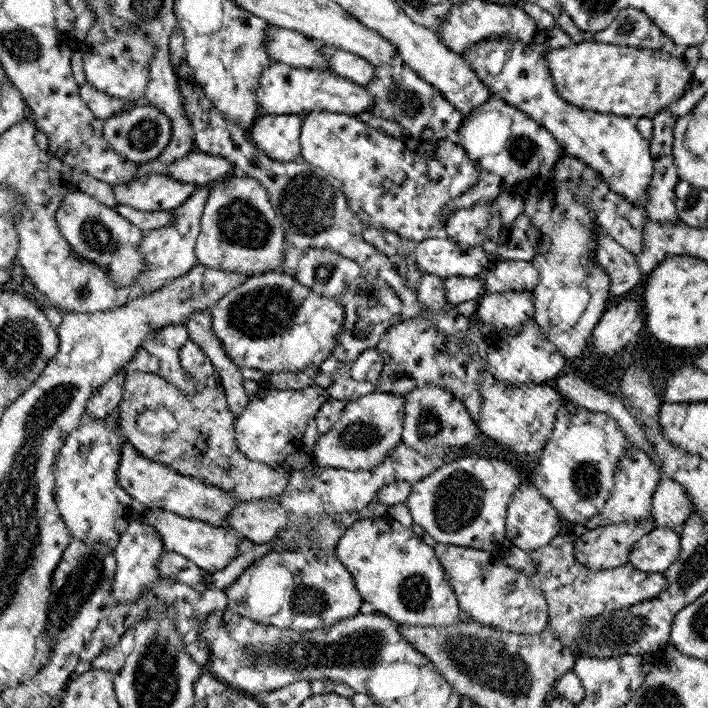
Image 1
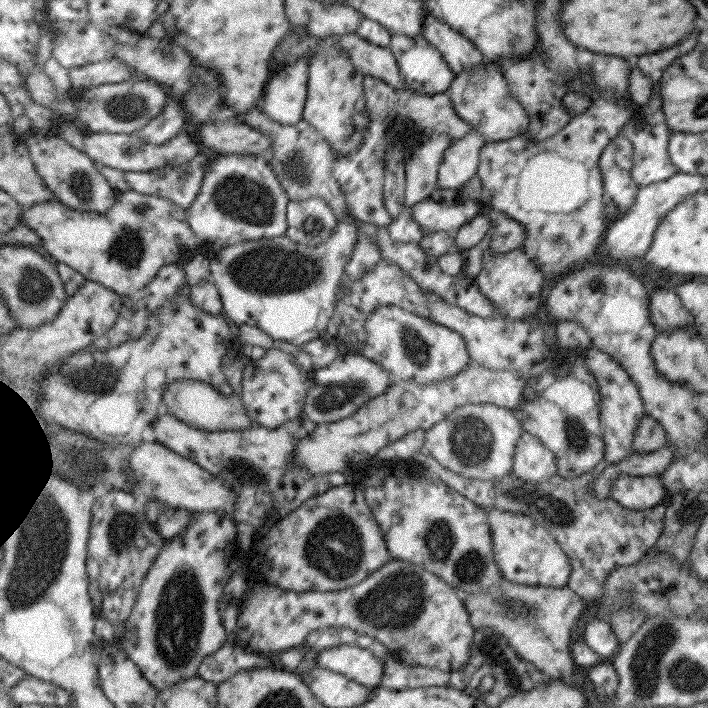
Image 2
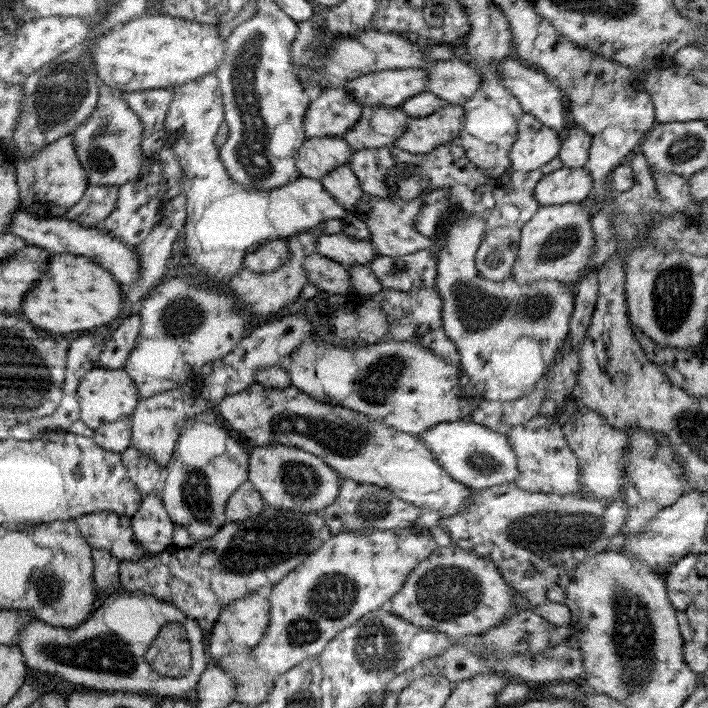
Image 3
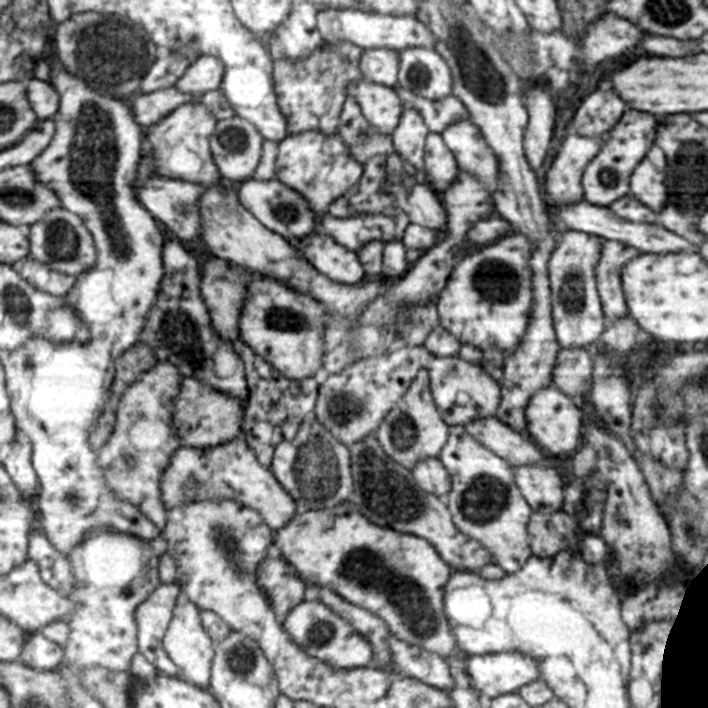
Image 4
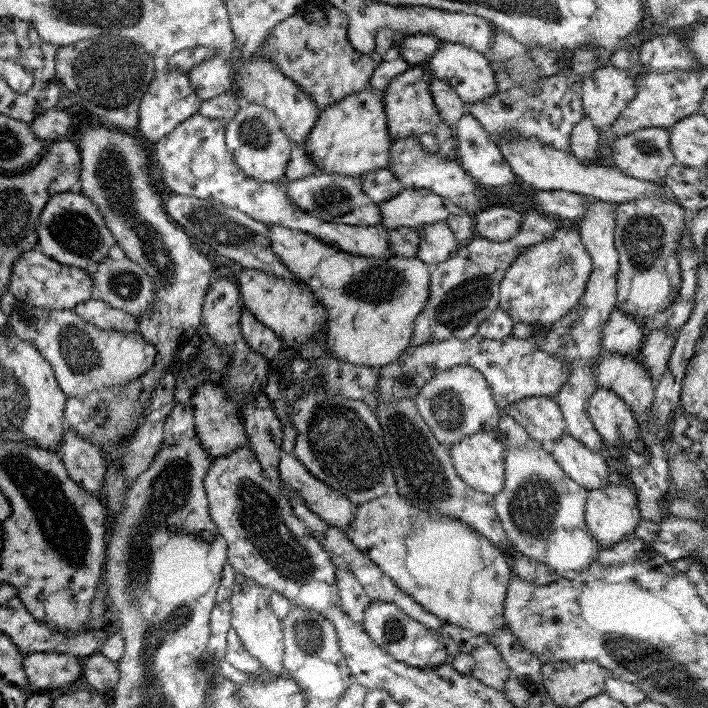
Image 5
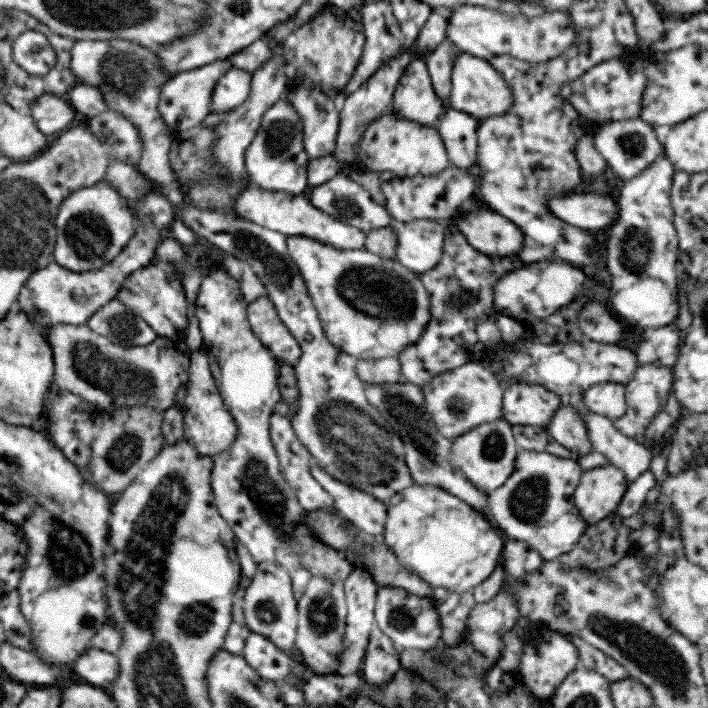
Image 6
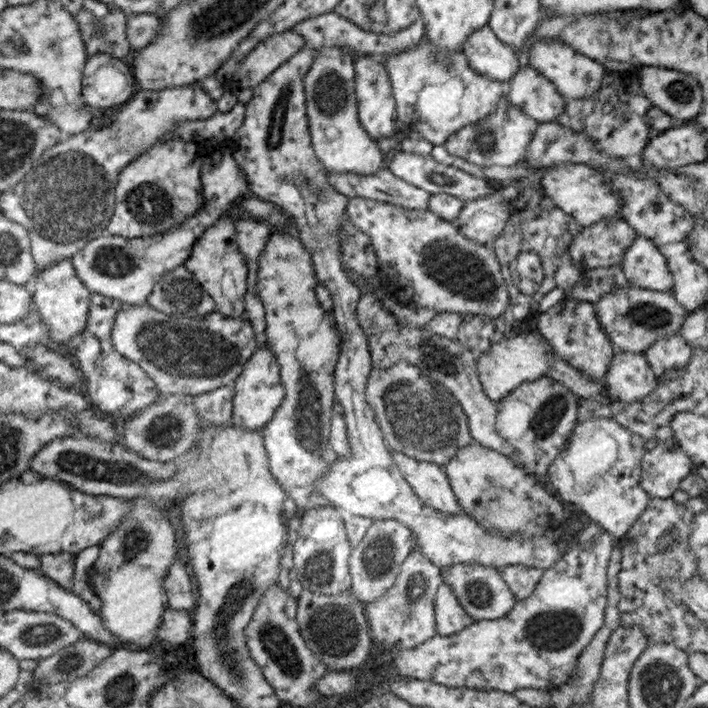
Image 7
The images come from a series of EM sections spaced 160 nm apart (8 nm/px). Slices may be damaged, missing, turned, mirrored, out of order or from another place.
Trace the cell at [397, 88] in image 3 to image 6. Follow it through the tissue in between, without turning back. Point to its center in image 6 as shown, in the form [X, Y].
[476, 88]

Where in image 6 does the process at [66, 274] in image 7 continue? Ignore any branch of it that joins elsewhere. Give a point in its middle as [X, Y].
[21, 365]

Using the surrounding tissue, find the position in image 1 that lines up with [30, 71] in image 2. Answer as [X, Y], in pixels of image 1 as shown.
[60, 96]

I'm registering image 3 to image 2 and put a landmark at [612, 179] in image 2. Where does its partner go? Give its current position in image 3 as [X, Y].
[183, 222]

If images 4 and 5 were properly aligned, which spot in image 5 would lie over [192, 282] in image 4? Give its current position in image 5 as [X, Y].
[223, 296]

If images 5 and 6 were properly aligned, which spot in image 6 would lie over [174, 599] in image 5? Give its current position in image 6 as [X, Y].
[181, 601]

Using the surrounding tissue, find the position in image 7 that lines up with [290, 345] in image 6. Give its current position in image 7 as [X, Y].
[354, 312]

